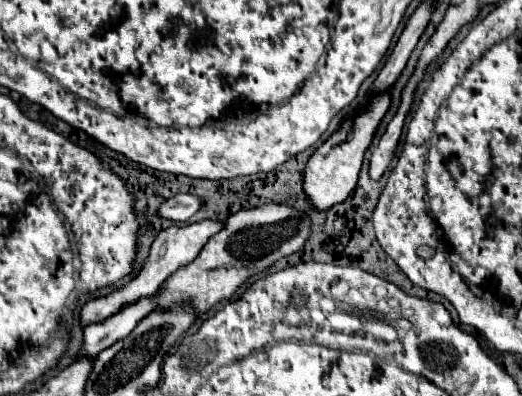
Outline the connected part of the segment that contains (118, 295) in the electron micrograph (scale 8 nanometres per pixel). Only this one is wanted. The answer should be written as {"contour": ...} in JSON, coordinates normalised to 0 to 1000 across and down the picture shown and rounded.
{"contour":[[[389,556],[389,561],[377,561],[377,566],[354,566],[354,571],[324,571],[320,581],[308,581],[305,596],[293,606],[289,616],[289,631],[285,631],[285,646],[282,657],[274,662],[270,682],[255,697],[255,707],[216,737],[209,737],[205,747],[193,747],[193,753],[178,753],[170,758],[159,778],[155,778],[155,793],[151,793],[151,808],[155,808],[155,823],[170,823],[170,818],[186,818],[186,808],[201,808],[201,798],[216,793],[216,788],[228,788],[239,768],[255,768],[262,758],[270,758],[270,747],[289,747],[305,732],[305,722],[312,717],[312,707],[331,692],[339,677],[362,667],[370,652],[377,652],[377,641],[385,636],[385,626],[397,616],[397,606],[416,591],[420,581],[427,576],[427,561],[408,561],[408,556]]]}

